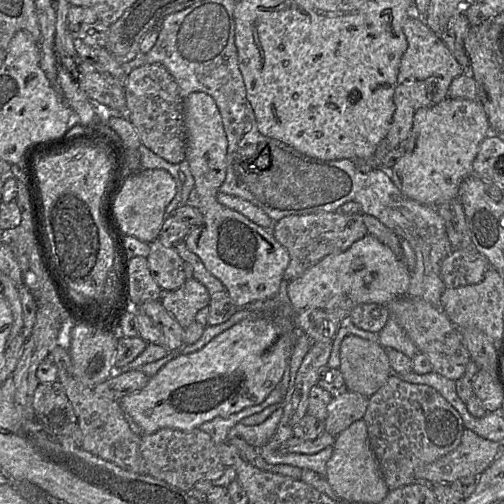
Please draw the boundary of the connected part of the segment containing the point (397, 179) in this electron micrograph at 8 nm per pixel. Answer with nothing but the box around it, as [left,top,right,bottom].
[390,97,491,207]

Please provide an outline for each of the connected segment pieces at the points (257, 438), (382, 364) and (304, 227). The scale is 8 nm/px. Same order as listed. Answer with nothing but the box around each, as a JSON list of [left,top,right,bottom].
[[227,408,286,449],[339,335,392,398],[271,211,369,282]]

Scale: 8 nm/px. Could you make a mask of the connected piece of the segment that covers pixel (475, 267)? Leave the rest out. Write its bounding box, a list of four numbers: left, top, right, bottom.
[440,247,490,288]

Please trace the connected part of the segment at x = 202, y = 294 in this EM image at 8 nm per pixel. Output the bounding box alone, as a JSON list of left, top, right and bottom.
[160,278,210,328]

